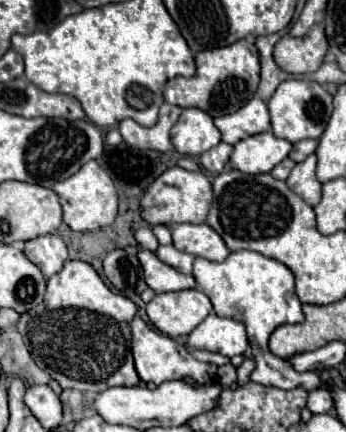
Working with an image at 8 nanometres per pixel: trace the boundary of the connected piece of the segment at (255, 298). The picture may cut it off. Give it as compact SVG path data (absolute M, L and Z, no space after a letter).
M234 251L220 263L208 259L196 259L194 279L196 287L210 297L218 317L228 317L244 323L256 361L256 369L250 375L252 381L262 385L272 385L278 389L302 387L306 391L320 389L324 385L318 373L314 371L298 373L292 367L286 367L288 363L284 359L268 353L268 337L276 327L304 321L302 303L294 291L294 275L284 263L264 257L256 251Z

